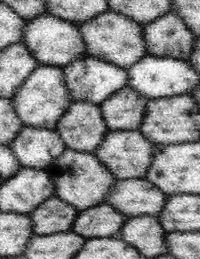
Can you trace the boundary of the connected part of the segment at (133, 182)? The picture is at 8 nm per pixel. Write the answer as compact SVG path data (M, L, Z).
M146 178L116 179L106 203L127 218L143 214L158 217L158 213L164 209L167 196Z

